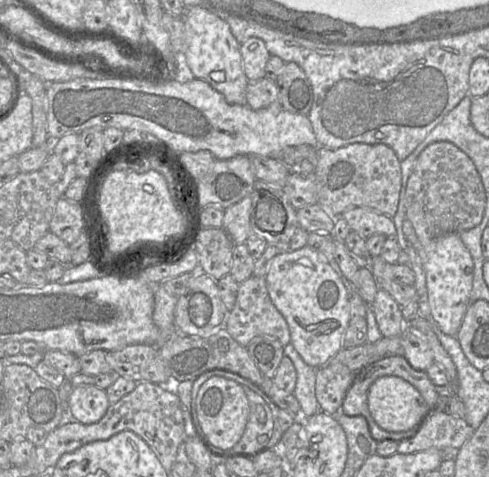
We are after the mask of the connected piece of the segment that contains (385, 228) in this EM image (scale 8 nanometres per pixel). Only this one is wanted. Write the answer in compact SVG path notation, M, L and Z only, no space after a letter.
M355 207L341 214L350 228L367 238L372 235L381 234L387 237L397 236L397 230L392 218L383 214L369 211L372 207Z

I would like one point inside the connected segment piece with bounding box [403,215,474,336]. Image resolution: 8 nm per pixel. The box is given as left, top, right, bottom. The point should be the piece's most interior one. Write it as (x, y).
(448, 265)

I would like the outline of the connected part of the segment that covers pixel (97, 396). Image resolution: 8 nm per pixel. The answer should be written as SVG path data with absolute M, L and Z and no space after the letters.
M79 385L69 394L67 412L72 420L93 424L105 415L110 405L106 390L94 385Z

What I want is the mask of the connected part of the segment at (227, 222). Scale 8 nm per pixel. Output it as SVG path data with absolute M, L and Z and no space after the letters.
M251 194L224 211L222 229L235 245L245 244L251 235L250 212Z

